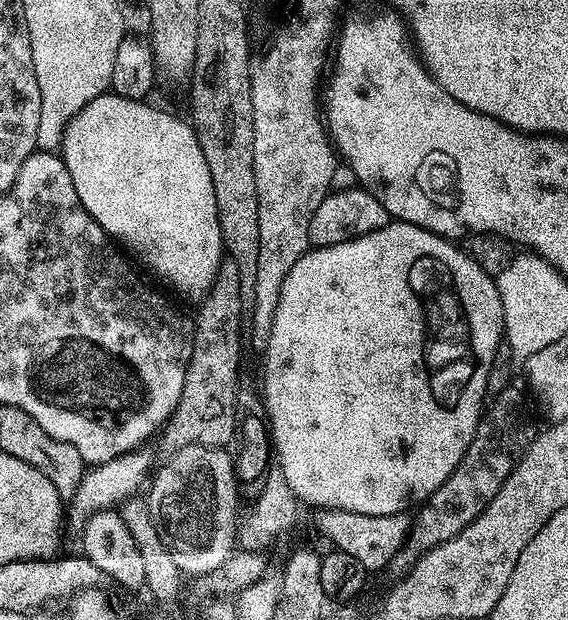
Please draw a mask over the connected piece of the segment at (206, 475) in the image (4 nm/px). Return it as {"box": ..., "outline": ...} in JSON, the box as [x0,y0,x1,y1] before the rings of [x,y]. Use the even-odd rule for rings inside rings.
{"box":[145,444,240,575],"outline":[[[206,444],[182,446],[150,479],[151,491],[146,491],[145,497],[153,524],[157,524],[165,548],[184,575],[214,575],[232,557],[240,487],[232,455],[227,453],[226,449]]]}

